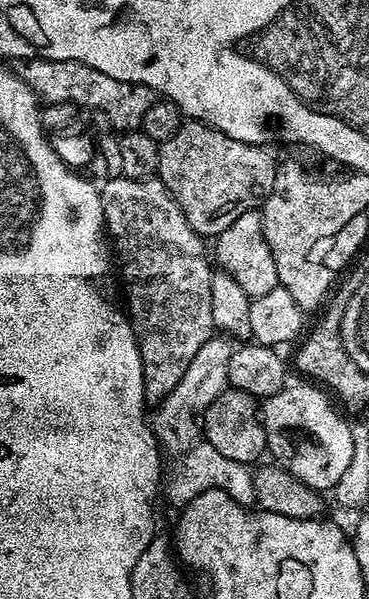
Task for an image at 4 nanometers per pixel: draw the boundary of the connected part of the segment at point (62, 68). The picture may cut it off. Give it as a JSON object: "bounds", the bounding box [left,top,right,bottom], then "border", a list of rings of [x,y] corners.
{"bounds":[16,59,156,133],"border":[[[28,59],[17,64],[16,74],[33,89],[43,104],[74,103],[80,109],[95,107],[93,110],[108,117],[119,133],[139,130],[144,113],[151,108],[156,98],[156,92],[148,85],[116,81],[116,77],[108,77],[108,73],[100,73],[100,69],[76,61]]]}

